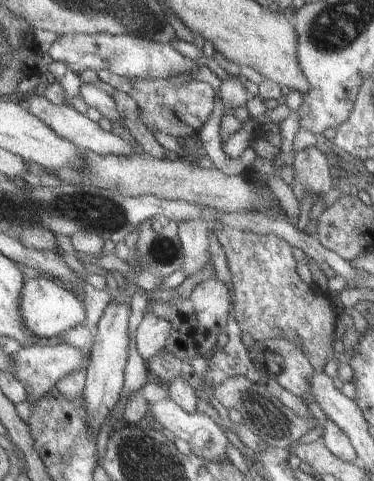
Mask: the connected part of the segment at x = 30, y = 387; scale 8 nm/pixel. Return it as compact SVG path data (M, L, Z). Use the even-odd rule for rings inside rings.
M63 342L55 344L54 346L39 346L32 345L28 347L21 347L17 352L9 355L11 362L13 362L13 370L9 372L15 378L21 386L23 386L26 394L25 400L19 404L15 404L15 411L17 416L21 418L22 422L27 422L29 414L31 414L31 406L45 394L52 389L55 382L63 376L67 376L71 370L75 372L83 358L90 356L88 349L81 350L81 348L73 348L73 346L67 346Z

